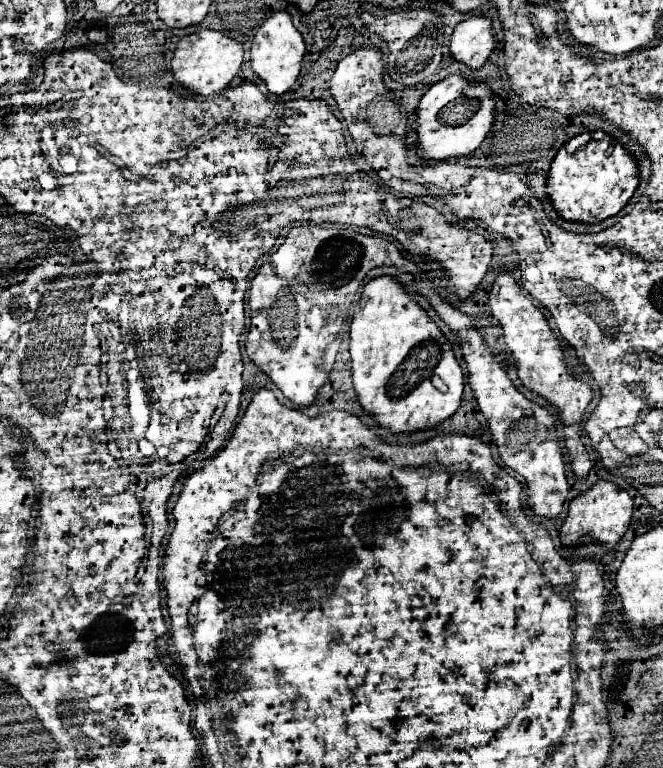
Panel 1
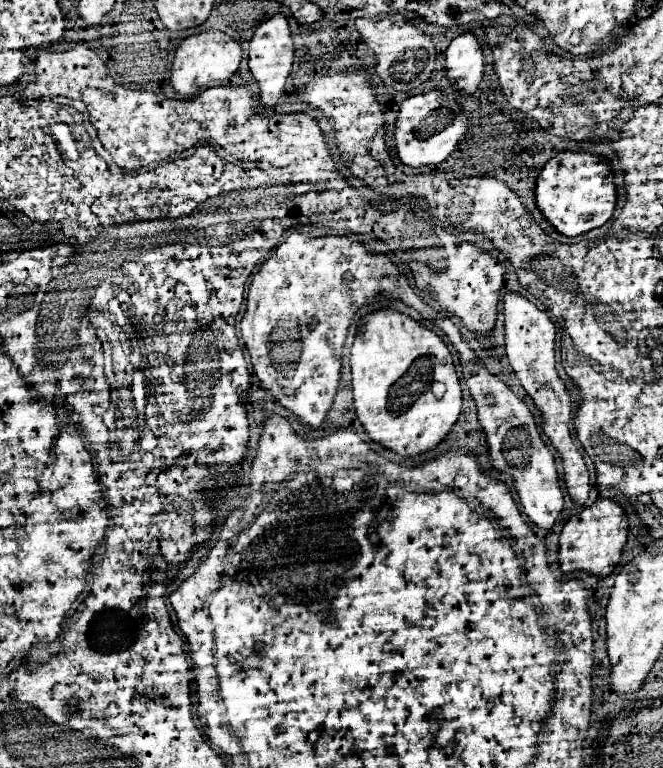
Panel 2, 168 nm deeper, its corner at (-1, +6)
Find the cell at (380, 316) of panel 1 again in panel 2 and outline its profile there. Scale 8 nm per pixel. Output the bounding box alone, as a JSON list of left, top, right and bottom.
[350,309,462,457]

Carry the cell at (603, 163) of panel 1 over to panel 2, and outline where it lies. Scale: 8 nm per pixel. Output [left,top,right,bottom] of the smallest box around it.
[536,151,616,237]

